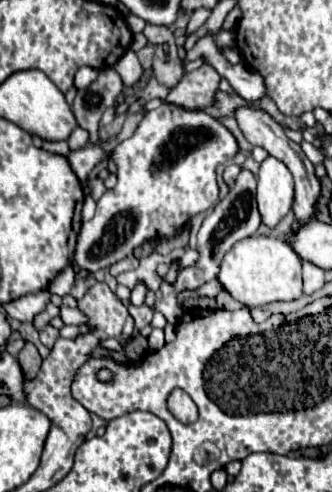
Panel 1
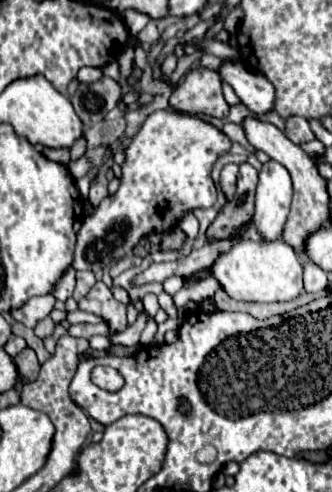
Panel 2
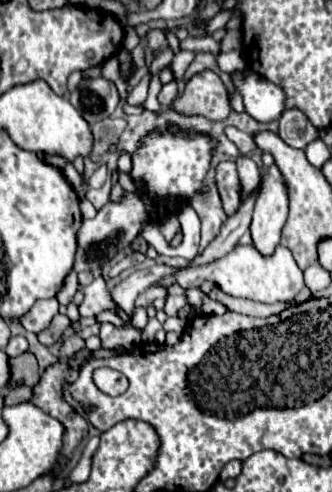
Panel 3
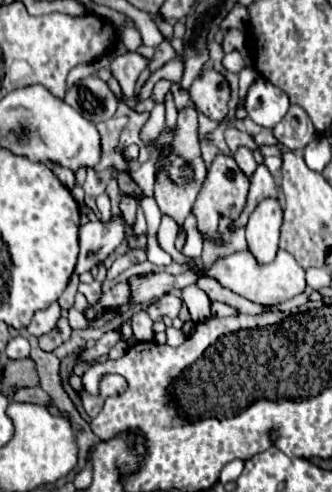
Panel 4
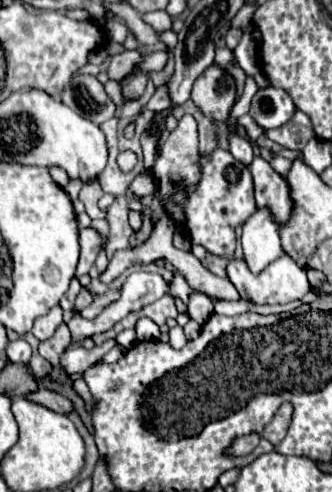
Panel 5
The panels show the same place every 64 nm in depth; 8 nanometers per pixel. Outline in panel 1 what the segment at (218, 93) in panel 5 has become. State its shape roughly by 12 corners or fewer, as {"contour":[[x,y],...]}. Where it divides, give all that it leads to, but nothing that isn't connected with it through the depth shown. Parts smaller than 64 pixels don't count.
{"contour":[[212,66],[184,74],[168,102],[188,110],[212,104],[218,72]]}

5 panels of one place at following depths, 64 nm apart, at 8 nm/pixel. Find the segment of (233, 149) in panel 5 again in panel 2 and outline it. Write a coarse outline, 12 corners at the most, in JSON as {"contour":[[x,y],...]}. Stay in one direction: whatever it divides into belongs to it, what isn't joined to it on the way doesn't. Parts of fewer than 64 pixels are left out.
{"contour":[[240,164],[236,194],[206,230],[208,240],[240,238],[254,222],[258,172]]}

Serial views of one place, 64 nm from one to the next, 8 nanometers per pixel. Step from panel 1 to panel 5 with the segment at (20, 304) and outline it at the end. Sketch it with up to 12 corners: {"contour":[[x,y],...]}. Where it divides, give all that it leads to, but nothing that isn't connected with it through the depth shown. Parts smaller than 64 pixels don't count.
{"contour":[[54,306],[34,320],[32,334],[48,340],[62,324],[62,308]]}

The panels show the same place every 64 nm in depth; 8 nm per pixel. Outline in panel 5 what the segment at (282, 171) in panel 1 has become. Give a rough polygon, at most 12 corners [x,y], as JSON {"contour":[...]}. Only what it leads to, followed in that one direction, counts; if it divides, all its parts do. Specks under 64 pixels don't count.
{"contour":[[270,208],[244,222],[242,246],[252,272],[284,254]]}

